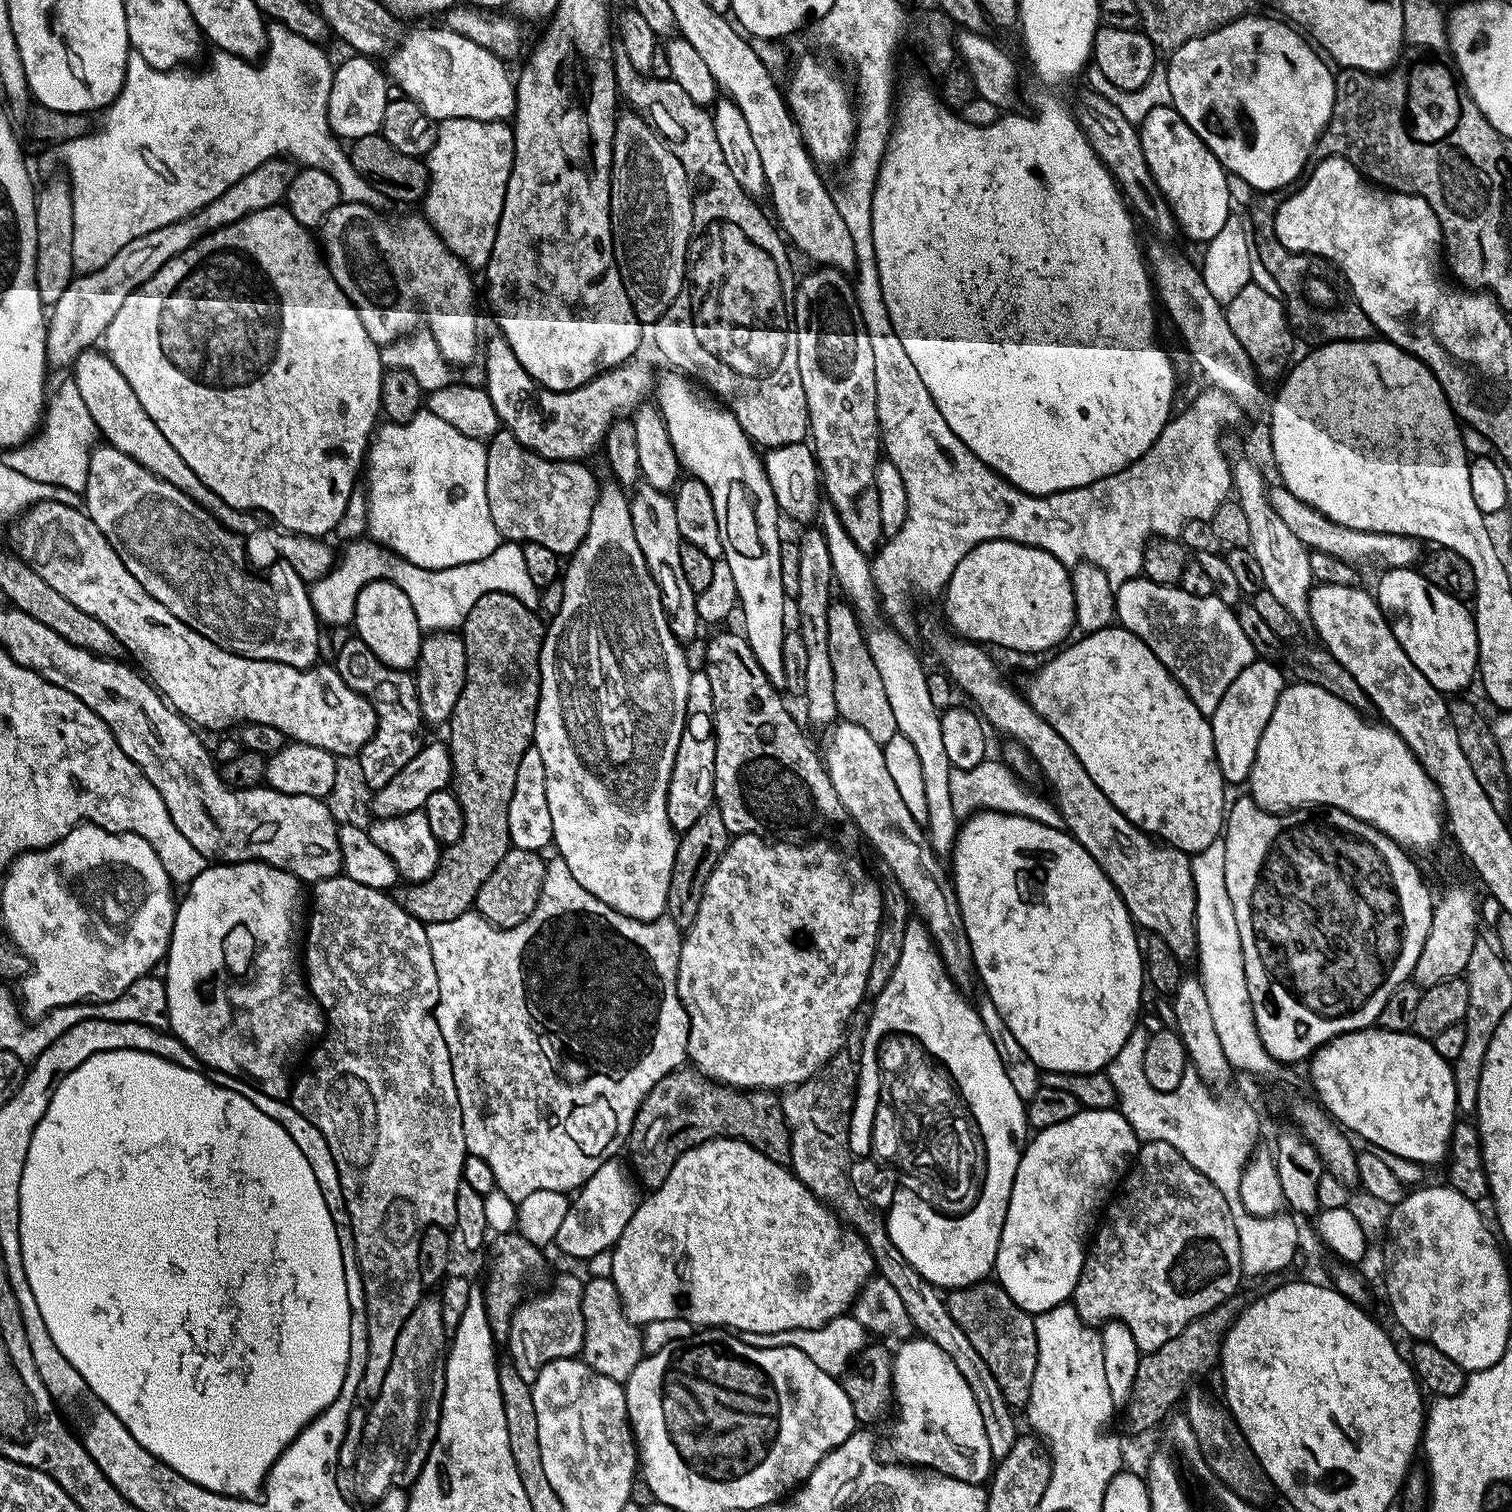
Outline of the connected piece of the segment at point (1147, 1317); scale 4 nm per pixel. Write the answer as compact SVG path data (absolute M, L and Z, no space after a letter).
M1149 1140L1141 1143L1115 1200L1116 1204L1107 1205L1104 1225L1102 1220L1100 1233L1099 1228L1095 1233L1096 1241L1094 1236L1087 1249L1084 1269L1070 1300L1076 1305L1076 1313L1082 1322L1103 1326L1109 1320L1120 1320L1130 1328L1141 1353L1153 1352L1158 1346L1166 1346L1174 1334L1182 1334L1190 1322L1202 1318L1214 1310L1214 1306L1241 1291L1242 1258L1238 1230L1222 1190L1218 1190L1210 1178L1194 1170L1194 1166L1190 1166L1170 1142Z

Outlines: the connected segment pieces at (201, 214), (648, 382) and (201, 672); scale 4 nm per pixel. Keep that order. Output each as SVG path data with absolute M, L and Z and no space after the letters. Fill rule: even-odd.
M287 159L267 160L262 166L234 182L234 186L214 198L214 202L199 208L195 216L188 216L185 220L162 226L158 230L150 230L150 234L142 234L126 242L126 246L122 246L122 250L118 250L118 254L114 254L114 258L110 258L106 266L77 275L70 286L66 286L62 298L51 305L50 315L46 320L46 358L49 369L71 369L81 353L99 345L104 339L104 331L108 329L110 322L114 322L114 314L118 314L122 302L126 302L126 298L134 294L138 286L154 278L154 274L158 274L158 270L162 270L162 266L166 266L170 258L194 246L201 236L208 236L211 232L230 226L243 216L249 216L258 210L277 207L287 197L294 175L294 168L284 160Z
M493 334L488 345L485 348L483 345L482 360L483 356L482 384L494 404L501 425L518 438L523 448L547 460L587 461L587 456L605 443L611 424L634 413L654 392L654 372L640 358L619 364L578 386L573 392L555 392L543 388L537 380L530 378L530 374L526 374L526 370L522 370L522 362L514 358L514 350L510 350L504 336Z
M47 500L29 508L11 528L12 533L8 536L12 543L11 551L20 559L30 562L42 582L54 586L54 590L58 590L62 598L74 602L78 610L94 614L94 618L98 618L98 622L102 622L102 626L106 626L106 630L114 634L123 651L133 656L131 659L139 665L152 687L197 729L228 728L231 724L265 724L282 730L289 741L324 748L337 758L355 757L376 733L375 703L365 693L355 692L350 686L346 686L335 667L320 666L315 669L317 678L324 680L323 684L320 680L308 677L309 669L291 668L282 662L255 660L227 652L225 648L210 642L210 638L186 626L186 622L174 618L174 614L170 614L170 610L166 610L166 606L162 606L158 598L146 594L142 582L138 582L138 578L134 578L134 574L126 570L122 558L118 558L110 542L106 542L106 534L102 534L102 530L94 526L87 511L74 506L62 506L62 502L57 500ZM323 688L324 708L320 705L320 691Z

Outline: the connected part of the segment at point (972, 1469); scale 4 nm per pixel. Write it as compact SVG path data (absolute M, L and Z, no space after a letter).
M908 1338L901 1344L904 1345L895 1349L892 1362L892 1395L894 1416L895 1412L897 1416L896 1425L892 1428L892 1452L896 1455L893 1457L941 1476L983 1485L994 1471L994 1461L990 1454L990 1442L986 1442L982 1413L978 1410L978 1402L974 1402L974 1394L966 1378L962 1378L958 1366L950 1362L946 1350L934 1342L923 1338Z

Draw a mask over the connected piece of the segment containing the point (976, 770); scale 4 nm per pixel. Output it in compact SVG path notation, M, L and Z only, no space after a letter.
M985 758L982 763L970 770L953 768L950 772L950 799L954 814L959 820L968 819L976 811L992 811L1028 817L1031 820L1042 822L1043 825L1050 826L1052 829L1066 830L1065 820L1060 811L1047 797L1040 798L1024 788L1025 783L1004 761L992 759Z

